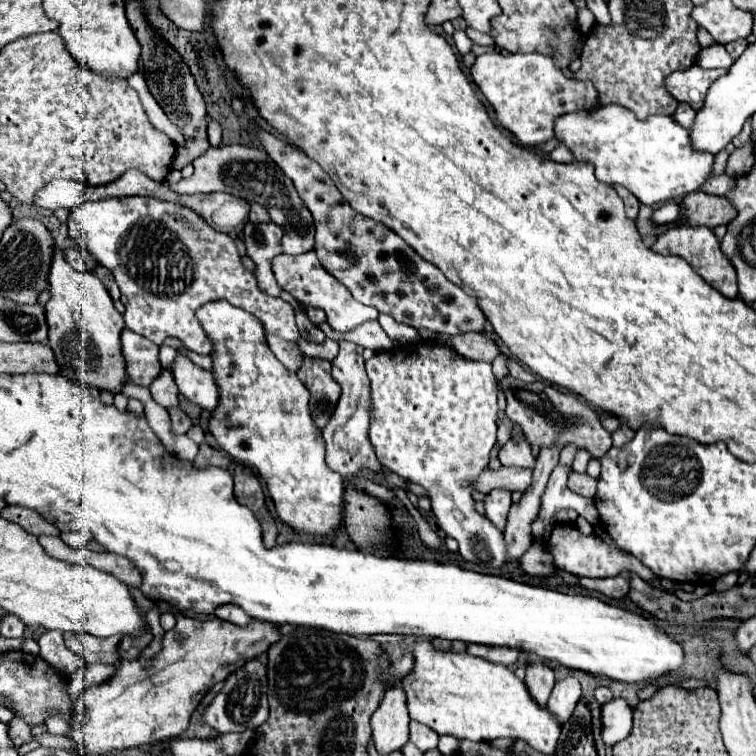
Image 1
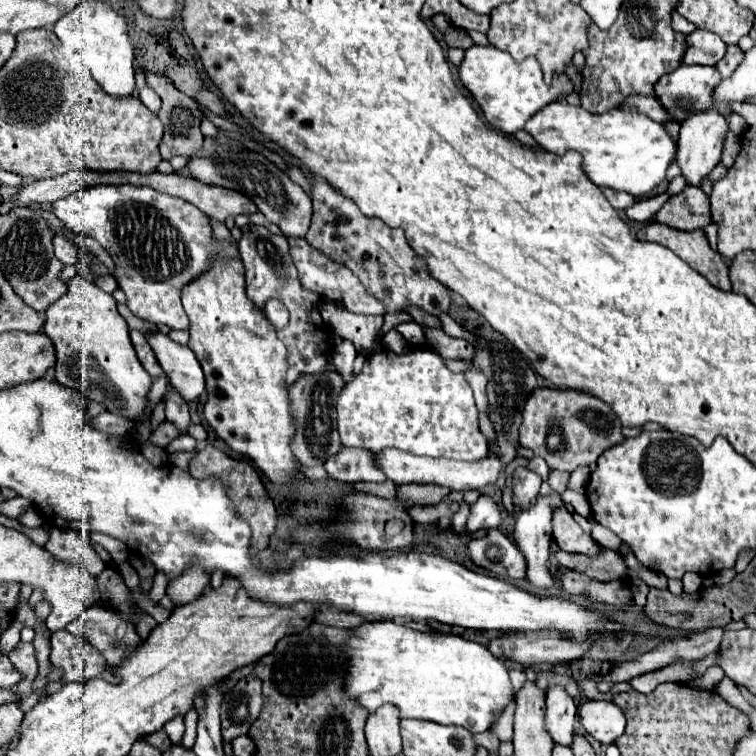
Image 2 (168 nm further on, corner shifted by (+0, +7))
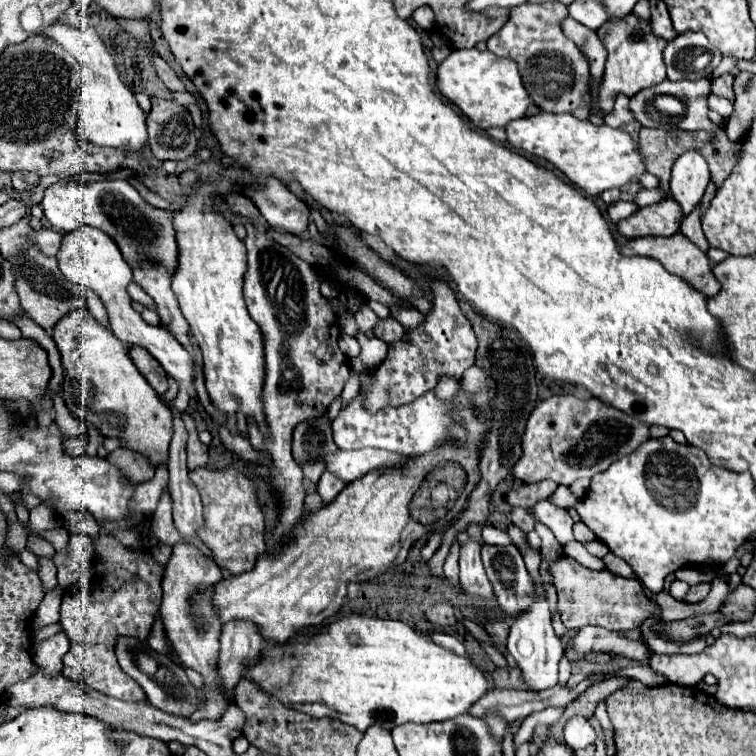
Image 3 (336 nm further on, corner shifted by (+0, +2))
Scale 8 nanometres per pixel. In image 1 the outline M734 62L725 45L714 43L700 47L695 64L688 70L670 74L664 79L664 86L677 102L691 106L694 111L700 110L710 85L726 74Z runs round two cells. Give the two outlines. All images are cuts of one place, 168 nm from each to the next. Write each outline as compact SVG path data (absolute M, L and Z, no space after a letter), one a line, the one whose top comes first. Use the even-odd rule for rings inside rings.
M714 43L705 48L700 47L700 53L696 56L696 65L701 68L717 69L725 68L730 69L735 60L728 55L725 45Z
M695 63L688 70L670 74L664 79L664 86L677 102L691 106L697 111L702 108L710 85L726 73L725 68L701 68Z

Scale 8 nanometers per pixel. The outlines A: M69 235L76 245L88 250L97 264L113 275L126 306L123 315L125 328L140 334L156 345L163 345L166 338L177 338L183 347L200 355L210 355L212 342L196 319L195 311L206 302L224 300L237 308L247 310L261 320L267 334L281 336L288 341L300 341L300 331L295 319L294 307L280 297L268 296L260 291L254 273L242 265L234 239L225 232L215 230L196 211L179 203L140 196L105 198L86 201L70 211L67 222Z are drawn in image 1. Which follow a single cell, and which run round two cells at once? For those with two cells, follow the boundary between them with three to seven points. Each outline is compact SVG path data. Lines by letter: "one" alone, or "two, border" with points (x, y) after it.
A: one

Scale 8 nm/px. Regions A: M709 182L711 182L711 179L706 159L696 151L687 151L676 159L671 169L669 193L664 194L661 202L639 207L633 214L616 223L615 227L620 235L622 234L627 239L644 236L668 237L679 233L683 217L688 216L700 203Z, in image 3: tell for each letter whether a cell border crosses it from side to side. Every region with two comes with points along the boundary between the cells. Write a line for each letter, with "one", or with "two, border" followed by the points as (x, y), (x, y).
A: two, border (668, 193), (679, 206), (683, 216)

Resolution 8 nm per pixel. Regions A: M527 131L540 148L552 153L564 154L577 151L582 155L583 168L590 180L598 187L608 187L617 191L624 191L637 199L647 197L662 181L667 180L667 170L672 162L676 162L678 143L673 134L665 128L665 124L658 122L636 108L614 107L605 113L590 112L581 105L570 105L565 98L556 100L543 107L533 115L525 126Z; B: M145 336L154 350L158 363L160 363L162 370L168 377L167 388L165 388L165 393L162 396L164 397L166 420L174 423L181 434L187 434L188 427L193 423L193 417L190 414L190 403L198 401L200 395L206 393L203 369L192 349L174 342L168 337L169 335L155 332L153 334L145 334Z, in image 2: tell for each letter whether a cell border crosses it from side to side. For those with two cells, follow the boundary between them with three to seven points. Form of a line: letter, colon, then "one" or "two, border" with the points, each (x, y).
A: one
B: two, border (168, 382), (179, 392), (189, 403)

